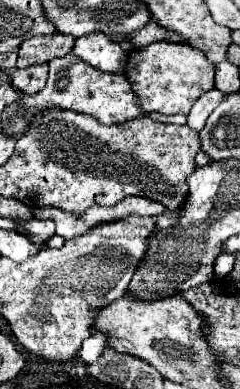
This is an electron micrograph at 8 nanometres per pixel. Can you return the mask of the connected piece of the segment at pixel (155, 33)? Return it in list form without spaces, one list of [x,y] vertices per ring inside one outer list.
[[[149,20],[141,30],[137,30],[129,40],[133,40],[133,44],[137,48],[145,48],[153,42],[161,42],[161,40],[167,40],[167,42],[185,42],[187,38],[185,36],[179,36],[177,32],[171,32],[167,28],[161,28],[155,20]]]

